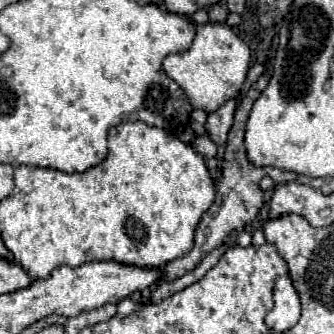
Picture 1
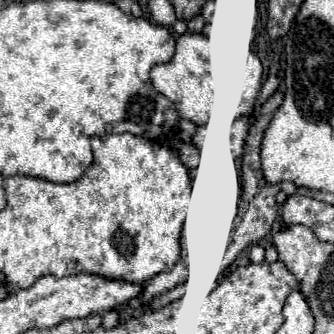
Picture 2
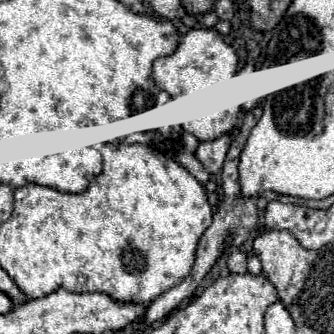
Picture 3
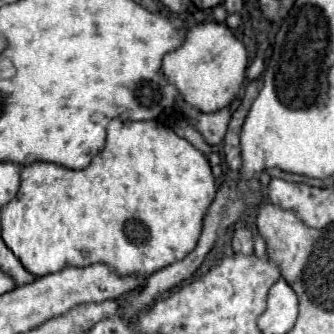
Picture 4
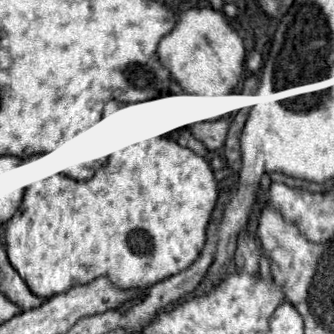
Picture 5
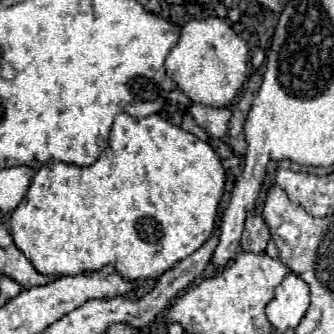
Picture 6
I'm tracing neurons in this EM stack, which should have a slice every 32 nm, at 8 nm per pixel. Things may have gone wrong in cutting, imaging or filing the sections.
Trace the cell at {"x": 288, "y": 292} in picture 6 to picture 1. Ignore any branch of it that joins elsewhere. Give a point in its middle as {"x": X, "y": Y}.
{"x": 286, "y": 315}

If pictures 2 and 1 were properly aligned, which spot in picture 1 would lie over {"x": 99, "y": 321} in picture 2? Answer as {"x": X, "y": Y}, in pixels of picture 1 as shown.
{"x": 114, "y": 310}

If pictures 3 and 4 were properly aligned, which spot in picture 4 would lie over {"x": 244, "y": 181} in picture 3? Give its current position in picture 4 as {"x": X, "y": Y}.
{"x": 247, "y": 155}

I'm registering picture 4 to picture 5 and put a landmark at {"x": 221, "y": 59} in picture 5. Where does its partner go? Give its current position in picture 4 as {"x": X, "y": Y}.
{"x": 224, "y": 70}

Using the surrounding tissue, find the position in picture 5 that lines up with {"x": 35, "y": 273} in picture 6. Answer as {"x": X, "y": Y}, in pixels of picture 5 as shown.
{"x": 30, "y": 295}

